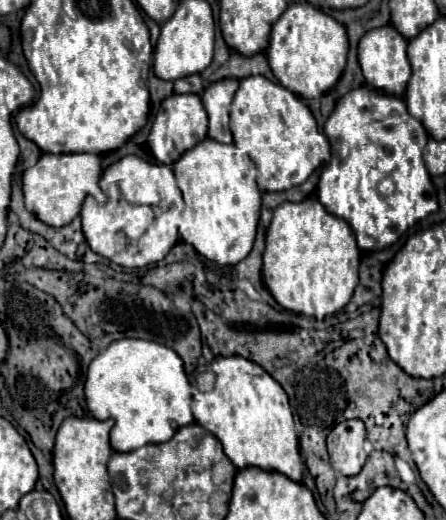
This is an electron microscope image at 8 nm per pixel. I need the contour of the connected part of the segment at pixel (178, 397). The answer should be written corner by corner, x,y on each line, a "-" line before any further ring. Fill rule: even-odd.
122,338
112,342
90,362
84,394
94,418
114,420
110,444
116,452
168,442
180,426
194,422
190,412
190,382
180,356
152,340

